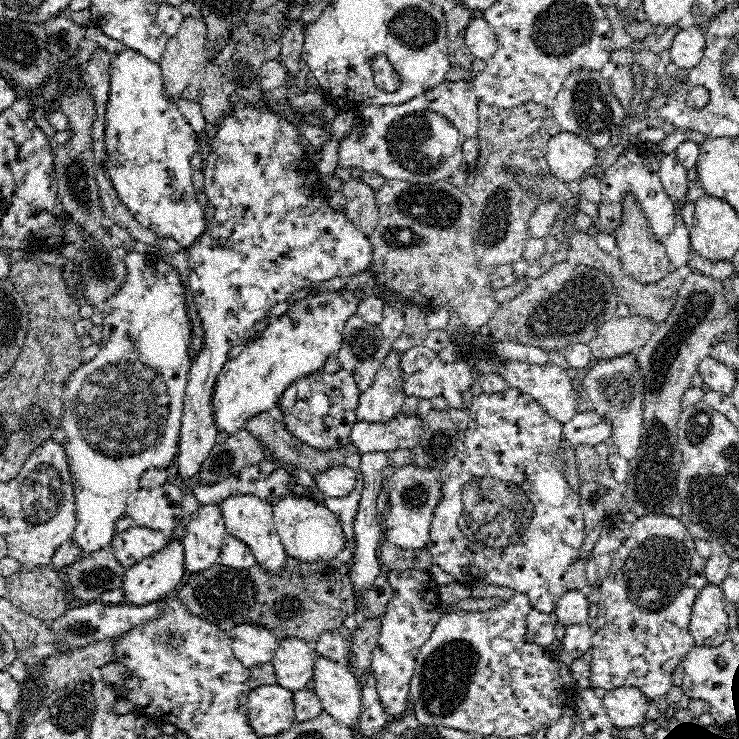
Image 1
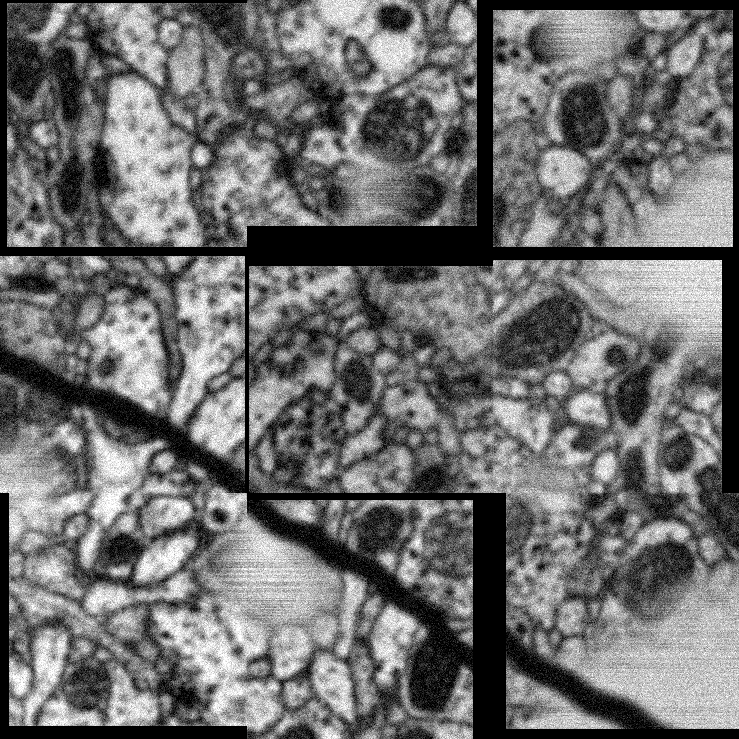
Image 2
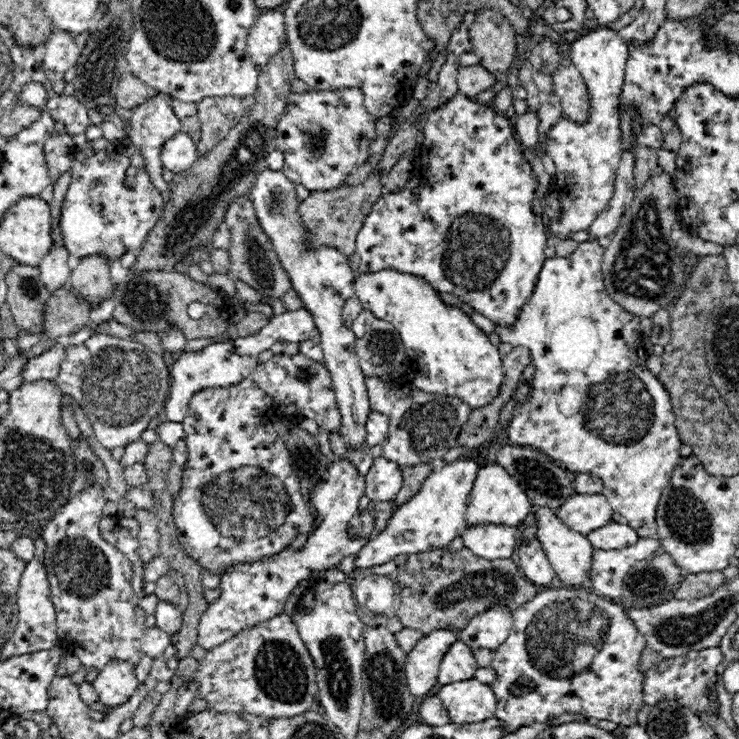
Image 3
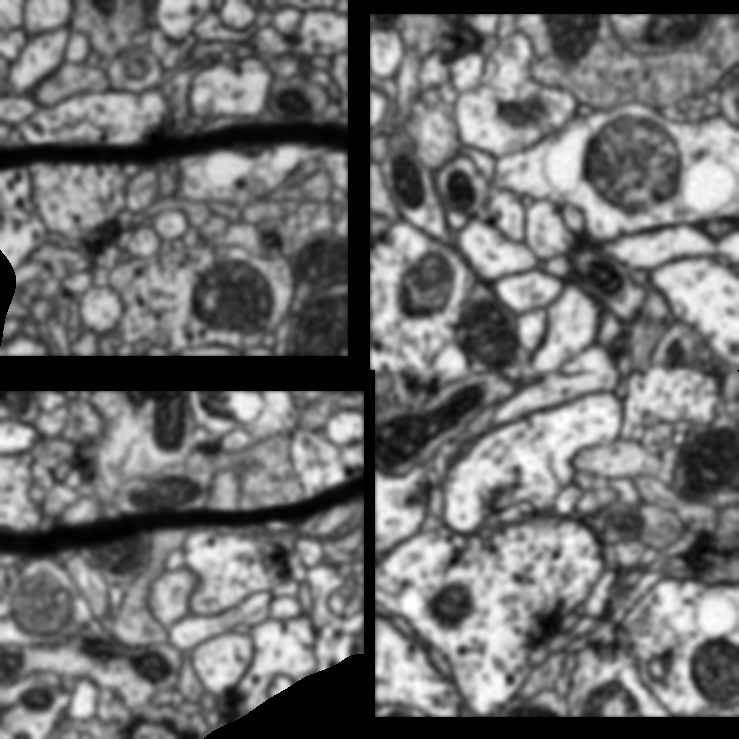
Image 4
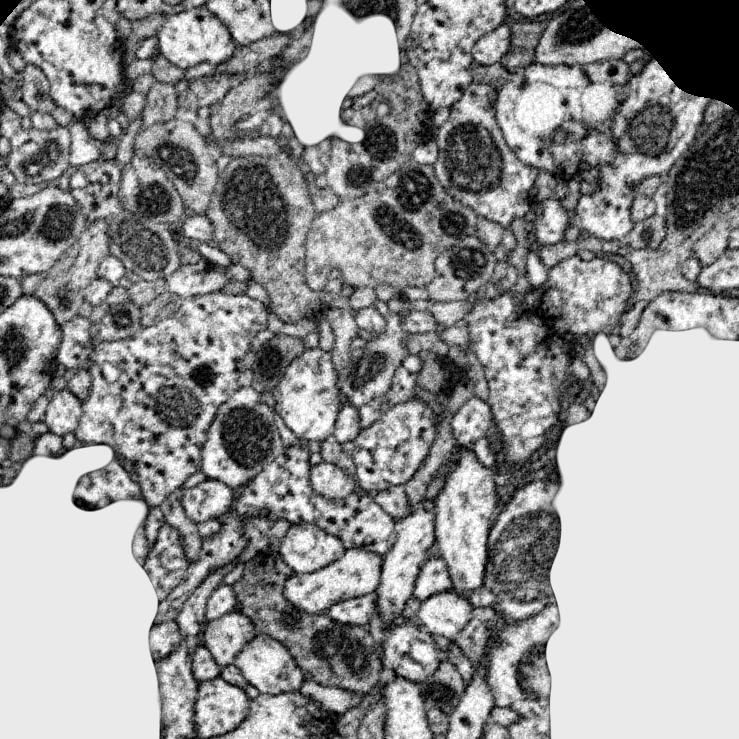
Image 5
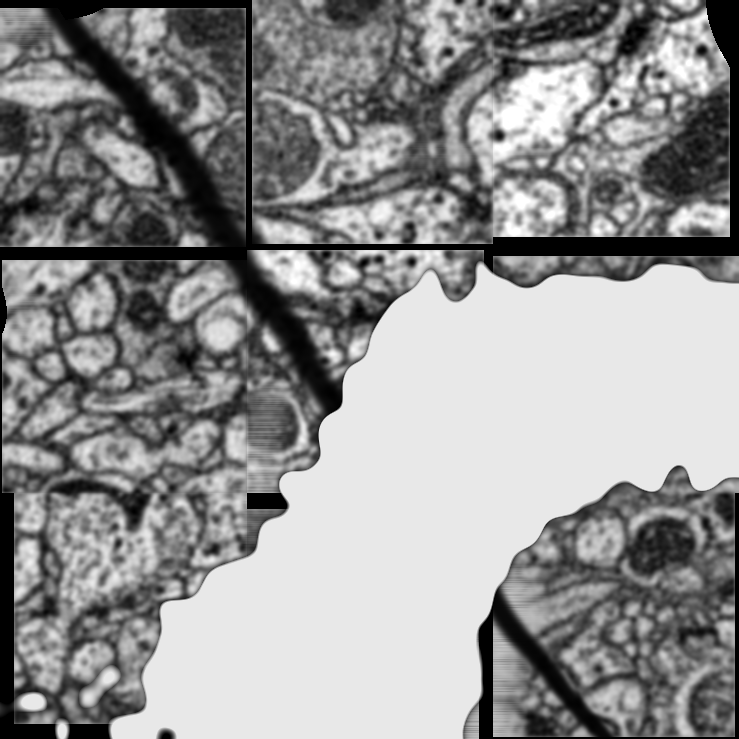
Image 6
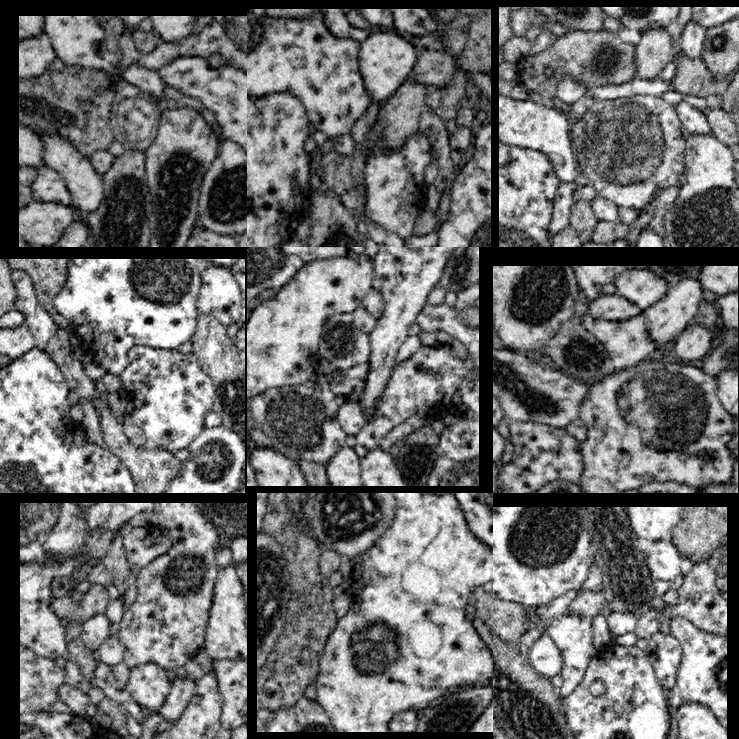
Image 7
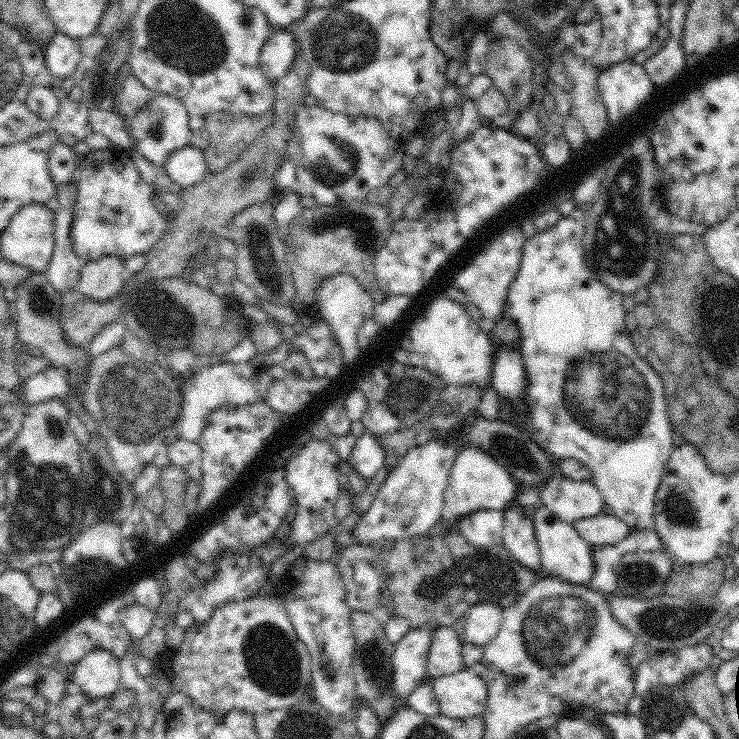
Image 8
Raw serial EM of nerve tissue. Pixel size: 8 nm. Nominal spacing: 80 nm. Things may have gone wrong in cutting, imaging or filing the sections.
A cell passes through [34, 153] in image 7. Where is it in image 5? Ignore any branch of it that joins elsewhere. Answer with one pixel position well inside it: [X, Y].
[267, 665]

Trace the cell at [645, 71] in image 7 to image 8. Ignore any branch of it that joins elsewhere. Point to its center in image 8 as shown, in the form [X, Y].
[102, 279]

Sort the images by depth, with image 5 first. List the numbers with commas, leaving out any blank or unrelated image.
5, 6, 2, 1, 4, 8, 3, 7

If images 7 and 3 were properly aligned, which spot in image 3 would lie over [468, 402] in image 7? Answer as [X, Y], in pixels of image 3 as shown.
[256, 409]

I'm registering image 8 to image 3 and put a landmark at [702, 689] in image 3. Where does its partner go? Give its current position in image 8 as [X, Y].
[697, 683]

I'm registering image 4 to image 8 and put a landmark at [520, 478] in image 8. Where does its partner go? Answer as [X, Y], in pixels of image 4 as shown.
[573, 273]

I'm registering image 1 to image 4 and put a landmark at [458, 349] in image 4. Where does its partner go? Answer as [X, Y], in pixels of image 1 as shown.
[235, 626]

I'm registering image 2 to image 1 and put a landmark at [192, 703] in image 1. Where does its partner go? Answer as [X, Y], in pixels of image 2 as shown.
[209, 676]

